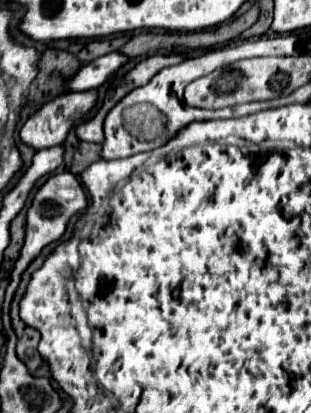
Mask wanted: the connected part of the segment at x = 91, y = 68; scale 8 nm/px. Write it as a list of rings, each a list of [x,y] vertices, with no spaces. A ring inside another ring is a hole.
[[[107,53],[91,63],[85,63],[79,67],[79,73],[67,81],[67,91],[87,91],[97,89],[111,73],[115,73],[123,63],[127,61],[125,55],[119,53]]]

